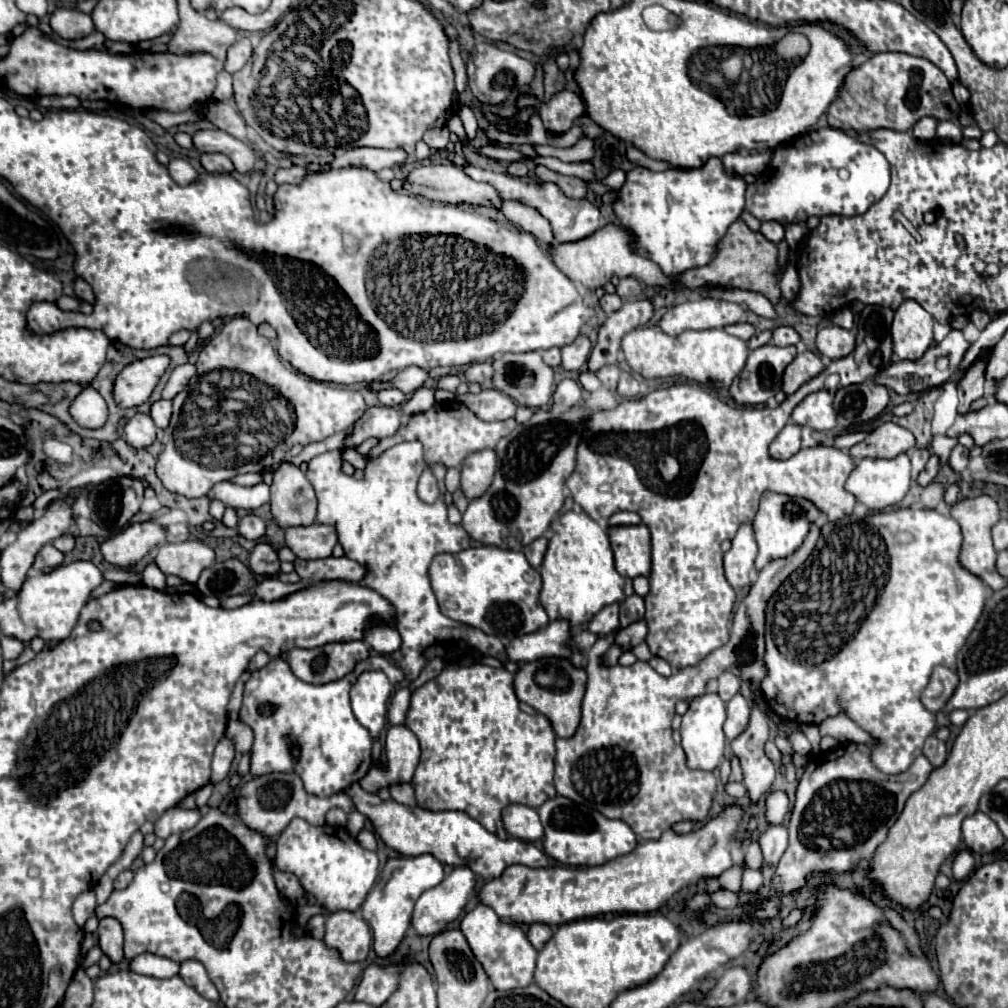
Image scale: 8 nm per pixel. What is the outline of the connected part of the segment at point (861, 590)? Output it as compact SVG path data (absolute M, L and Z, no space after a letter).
M897 508L893 512L877 512L877 514L849 514L841 520L835 520L827 524L823 530L823 536L819 538L815 550L807 558L805 566L797 568L783 584L777 588L777 592L771 596L765 608L765 656L763 664L767 668L767 676L761 680L761 692L767 702L767 706L785 720L797 722L797 724L821 724L825 718L847 714L853 722L857 722L863 730L871 732L875 738L881 740L881 758L873 758L875 766L885 774L899 774L911 766L911 762L921 754L923 742L929 734L935 732L935 716L929 712L921 700L919 694L929 682L929 676L937 664L947 666L955 670L955 656L965 644L967 636L971 634L973 626L977 624L985 596L991 594L991 590L971 572L967 572L959 564L959 550L961 550L961 528L951 516L941 516L935 510L913 510L913 508Z

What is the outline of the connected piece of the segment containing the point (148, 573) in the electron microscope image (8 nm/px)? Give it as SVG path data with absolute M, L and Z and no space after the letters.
M147 564L143 570L143 584L155 590L163 590L165 588L165 574L155 566L155 564Z

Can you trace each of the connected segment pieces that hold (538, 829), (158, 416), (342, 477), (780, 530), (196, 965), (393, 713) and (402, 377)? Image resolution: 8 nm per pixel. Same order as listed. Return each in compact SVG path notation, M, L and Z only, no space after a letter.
M511 804L501 812L501 818L507 834L513 838L535 842L543 836L543 826L535 808L523 804Z
M157 400L151 404L151 418L157 428L167 428L171 418L171 400Z
M401 442L395 444L393 448L389 448L387 452L383 452L379 458L369 460L367 468L365 468L365 478L363 480L355 480L353 476L343 474L341 470L341 452L347 448L347 444L343 444L343 448L333 450L333 452L325 452L315 456L313 460L309 460L309 468L307 468L307 480L313 484L317 500L319 500L319 510L317 510L317 522L319 524L333 524L337 528L339 534L339 544L345 550L345 556L363 564L367 568L365 578L359 582L375 592L379 592L383 598L387 598L395 610L397 610L397 632L403 638L403 644L399 648L399 652L393 652L391 658L395 660L395 664L405 672L407 680L415 680L421 672L421 668L435 656L445 658L445 660L457 660L465 654L465 648L475 648L481 650L487 656L495 656L499 660L507 660L505 654L505 646L501 642L493 642L493 638L485 638L485 634L481 634L483 638L479 638L479 632L471 630L467 632L467 642L463 640L463 624L449 620L441 614L437 600L433 596L431 584L429 584L429 562L433 560L435 554L441 552L461 552L465 548L471 546L471 538L467 536L467 532L463 530L463 526L453 526L447 522L447 508L443 502L443 496L437 498L437 502L433 504L425 504L419 496L417 496L417 482L419 476L425 470L425 458L423 458L423 446L419 442Z
M763 492L759 512L753 520L755 540L759 546L755 568L761 570L767 562L793 554L801 546L803 538L809 532L809 526L817 520L817 516L819 516L819 510L805 498L791 498L791 496L777 494L777 492Z
M187 960L181 964L181 970L179 970L179 976L191 984L191 988L195 988L201 996L209 998L209 1000L219 1000L219 994L217 994L217 988L213 986L213 982L209 980L205 968L201 962L197 960Z
M399 688L391 702L389 702L389 710L387 710L387 724L389 726L399 726L405 722L405 714L409 708L409 698L411 698L411 690L409 688Z
M409 366L401 372L397 372L397 376L389 382L371 382L371 390L377 392L381 388L399 388L405 394L413 394L415 390L419 390L425 384L427 378L429 378L427 370L423 370L419 366Z

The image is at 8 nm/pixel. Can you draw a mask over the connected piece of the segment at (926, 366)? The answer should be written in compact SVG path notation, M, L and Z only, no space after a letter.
M951 330L945 336L945 340L941 340L937 346L929 348L923 354L923 358L893 362L887 368L883 368L879 374L875 374L873 382L891 388L897 394L909 394L909 392L921 392L921 390L929 390L929 388L937 388L957 372L957 366L959 366L967 348L969 348L969 342L963 338L963 334L959 330Z

